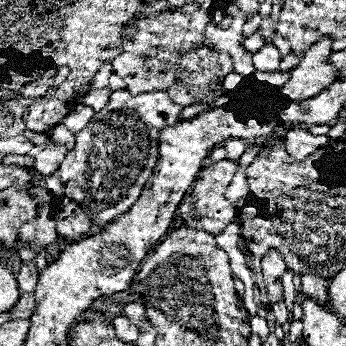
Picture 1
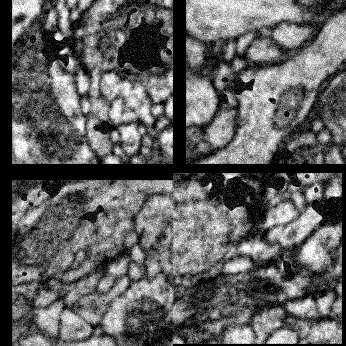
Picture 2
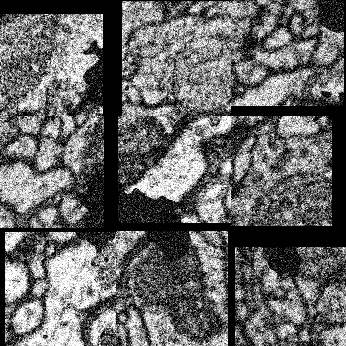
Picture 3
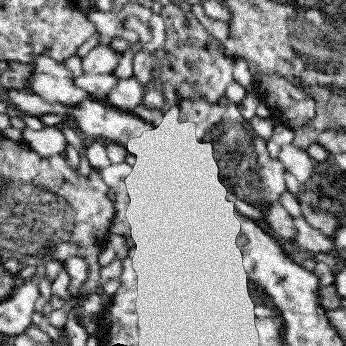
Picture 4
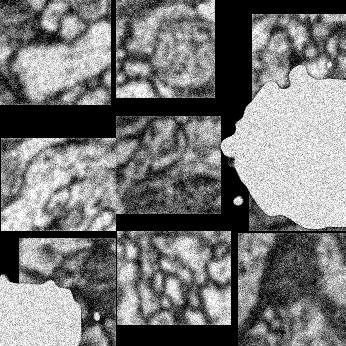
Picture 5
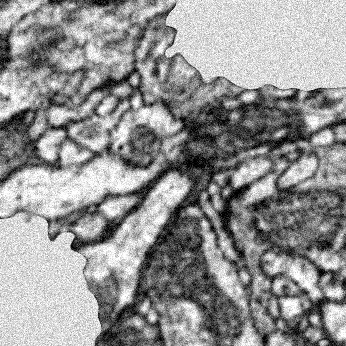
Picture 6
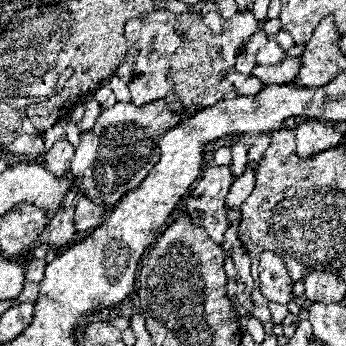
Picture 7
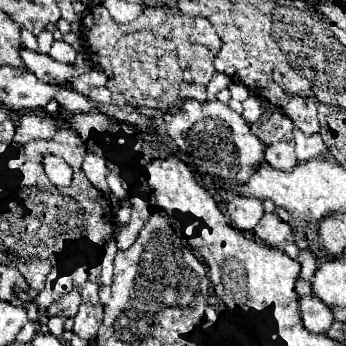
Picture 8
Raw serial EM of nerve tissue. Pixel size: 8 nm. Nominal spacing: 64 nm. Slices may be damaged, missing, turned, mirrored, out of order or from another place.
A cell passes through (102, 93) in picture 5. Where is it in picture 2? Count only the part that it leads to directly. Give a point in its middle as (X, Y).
(263, 52)

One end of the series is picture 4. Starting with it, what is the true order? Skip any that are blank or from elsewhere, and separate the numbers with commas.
4, 1, 7, 3, 8, 2, 6, 5

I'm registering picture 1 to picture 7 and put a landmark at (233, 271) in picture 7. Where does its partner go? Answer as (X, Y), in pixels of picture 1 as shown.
(241, 266)

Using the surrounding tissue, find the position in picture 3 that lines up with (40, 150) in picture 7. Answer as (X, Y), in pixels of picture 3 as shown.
(24, 154)

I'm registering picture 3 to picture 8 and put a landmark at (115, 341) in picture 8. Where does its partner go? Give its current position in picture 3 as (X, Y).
(222, 335)

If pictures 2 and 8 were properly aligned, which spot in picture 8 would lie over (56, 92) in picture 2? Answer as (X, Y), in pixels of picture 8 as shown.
(132, 276)

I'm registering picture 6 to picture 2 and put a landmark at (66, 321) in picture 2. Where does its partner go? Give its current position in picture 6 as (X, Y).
(62, 148)

